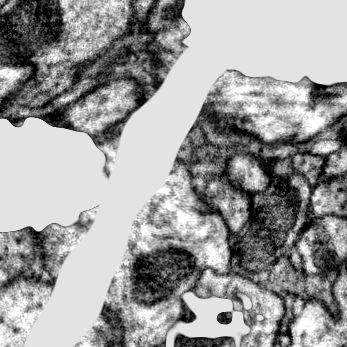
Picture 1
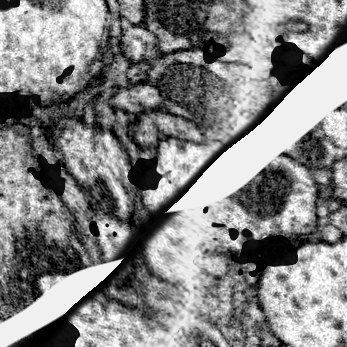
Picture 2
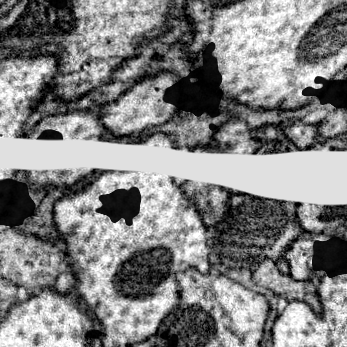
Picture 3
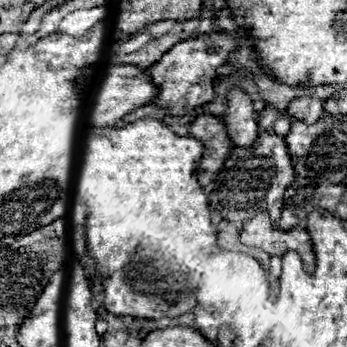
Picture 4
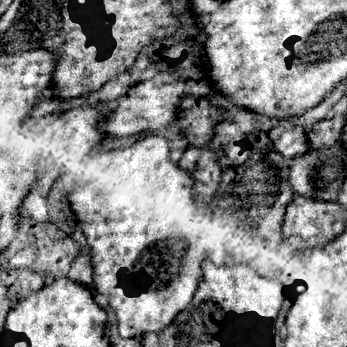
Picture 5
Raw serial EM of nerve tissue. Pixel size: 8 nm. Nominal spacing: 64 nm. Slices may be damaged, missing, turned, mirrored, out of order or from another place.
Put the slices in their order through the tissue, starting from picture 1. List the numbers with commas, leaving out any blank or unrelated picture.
1, 3, 5, 2, 4

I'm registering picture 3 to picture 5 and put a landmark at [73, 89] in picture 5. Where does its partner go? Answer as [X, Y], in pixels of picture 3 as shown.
[84, 83]

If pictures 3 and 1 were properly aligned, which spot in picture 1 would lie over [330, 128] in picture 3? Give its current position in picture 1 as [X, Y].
[342, 157]

